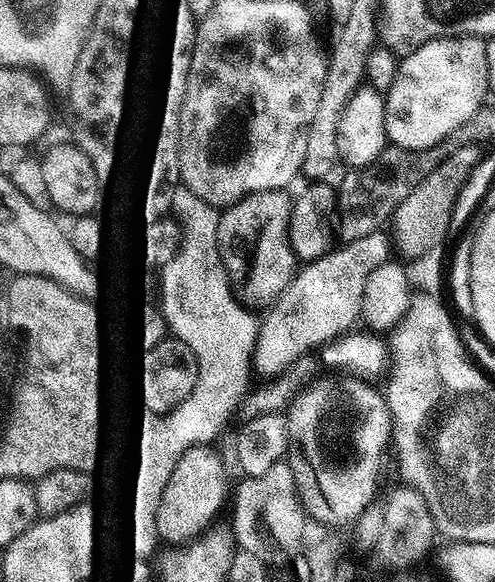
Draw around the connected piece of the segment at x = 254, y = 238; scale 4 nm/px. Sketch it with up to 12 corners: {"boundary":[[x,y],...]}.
{"boundary":[[284,190],[227,207],[252,253],[242,302],[271,306],[296,275]]}

